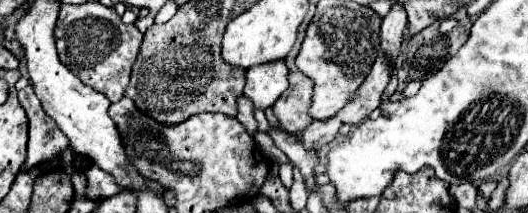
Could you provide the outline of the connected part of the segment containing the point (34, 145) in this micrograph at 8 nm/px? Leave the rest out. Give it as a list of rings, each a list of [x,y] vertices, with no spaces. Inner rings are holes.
[[[31,85],[19,91],[19,101],[29,119],[27,159],[23,163],[25,169],[51,161],[71,147],[69,139],[61,133],[61,129],[57,129],[57,123],[41,109],[41,103],[37,101],[37,95],[33,93]]]

